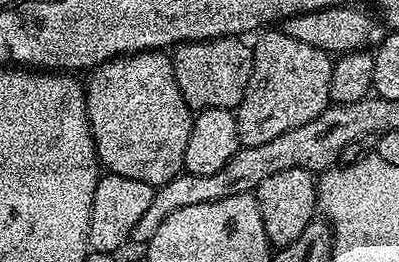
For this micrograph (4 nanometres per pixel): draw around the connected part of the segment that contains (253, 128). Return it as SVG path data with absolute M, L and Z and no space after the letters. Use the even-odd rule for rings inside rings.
M277 28L261 36L258 42L252 43L251 80L247 80L247 92L243 92L243 100L235 111L237 140L241 146L267 144L267 140L275 140L275 136L283 136L283 132L315 120L315 116L331 105L329 77L334 59L327 52L291 40L291 36Z

